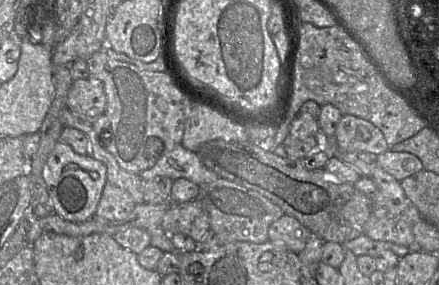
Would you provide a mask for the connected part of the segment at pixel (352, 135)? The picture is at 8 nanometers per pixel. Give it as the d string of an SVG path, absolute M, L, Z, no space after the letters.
M342 115L334 134L334 149L341 152L367 152L379 155L388 150L380 129L352 115Z

